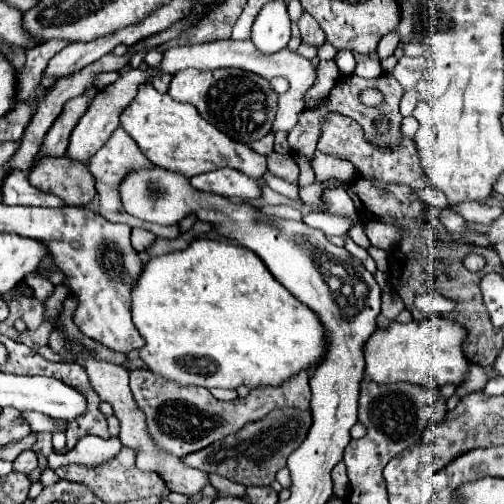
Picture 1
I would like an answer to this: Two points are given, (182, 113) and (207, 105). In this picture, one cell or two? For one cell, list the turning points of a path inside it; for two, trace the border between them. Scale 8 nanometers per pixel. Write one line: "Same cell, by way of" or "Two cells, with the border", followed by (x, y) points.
Two cells, with the border (167, 94), (174, 101), (193, 105), (208, 123), (211, 123), (216, 129), (228, 135), (230, 139), (250, 144)

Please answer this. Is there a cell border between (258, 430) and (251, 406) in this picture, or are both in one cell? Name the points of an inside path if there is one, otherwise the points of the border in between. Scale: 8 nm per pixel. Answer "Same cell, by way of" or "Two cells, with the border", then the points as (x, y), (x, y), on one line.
Two cells, with the border (207, 447), (216, 441), (225, 439), (228, 435), (237, 433), (248, 423), (263, 419), (274, 409), (282, 407), (309, 408)

